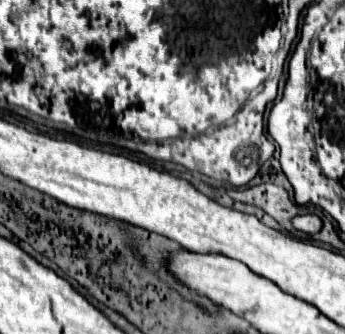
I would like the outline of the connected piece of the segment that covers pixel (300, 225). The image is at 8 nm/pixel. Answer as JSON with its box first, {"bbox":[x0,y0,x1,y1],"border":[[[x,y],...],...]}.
{"bbox":[292,214,322,234],"border":[[[306,214],[306,216],[296,216],[294,220],[292,220],[292,224],[294,224],[294,228],[296,230],[300,230],[300,232],[304,232],[304,234],[316,234],[316,232],[320,232],[320,228],[322,228],[322,220],[316,216],[316,214]]]}

